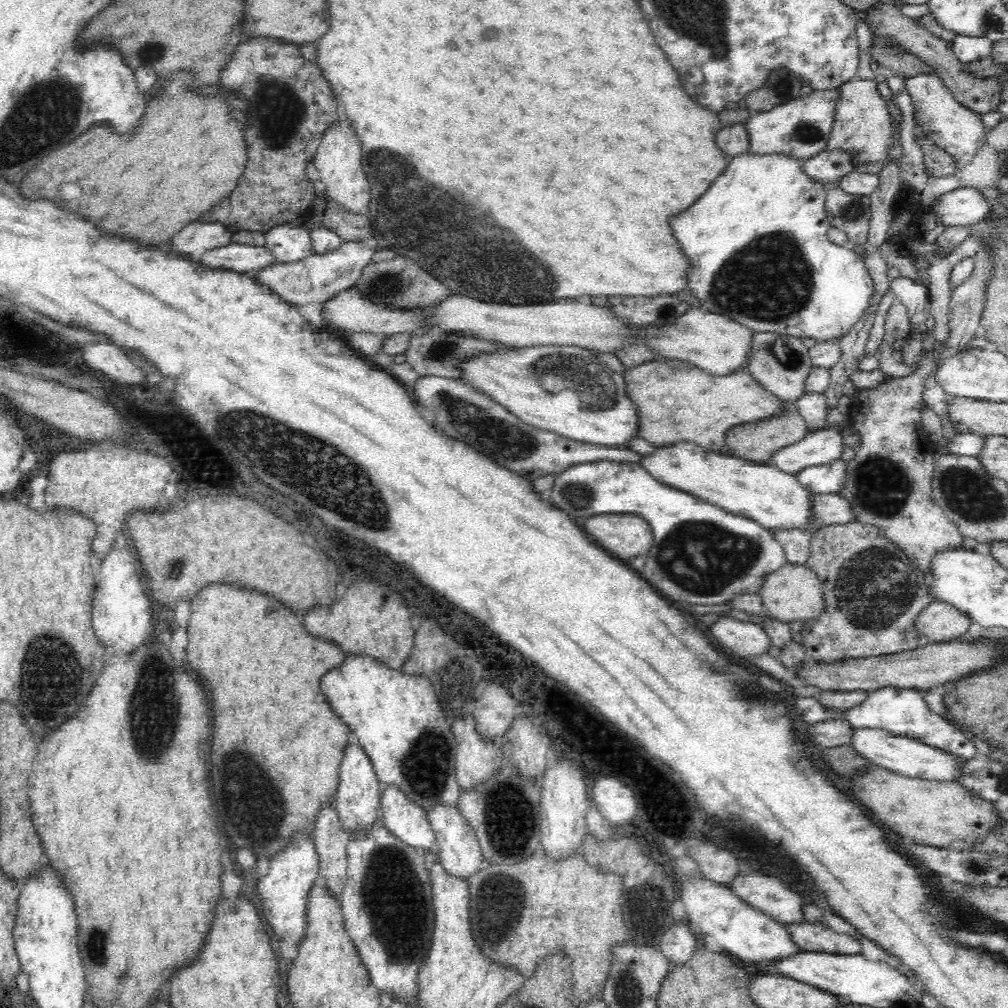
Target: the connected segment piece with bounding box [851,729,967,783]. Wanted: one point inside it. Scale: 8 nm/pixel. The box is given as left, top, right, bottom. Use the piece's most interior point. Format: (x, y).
(905, 756)

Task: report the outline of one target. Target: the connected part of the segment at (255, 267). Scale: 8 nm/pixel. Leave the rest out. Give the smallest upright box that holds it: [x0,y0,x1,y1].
[200,242,278,277]

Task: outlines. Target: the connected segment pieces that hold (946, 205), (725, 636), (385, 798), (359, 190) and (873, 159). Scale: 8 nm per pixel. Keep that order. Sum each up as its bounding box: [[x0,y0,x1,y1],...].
[[932,186,991,227],[706,616,772,657],[379,784,437,852],[313,115,371,214],[825,76,893,164]]

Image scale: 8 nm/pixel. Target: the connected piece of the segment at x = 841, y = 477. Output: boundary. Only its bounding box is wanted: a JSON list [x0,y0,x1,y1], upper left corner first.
[797,460,848,495]

